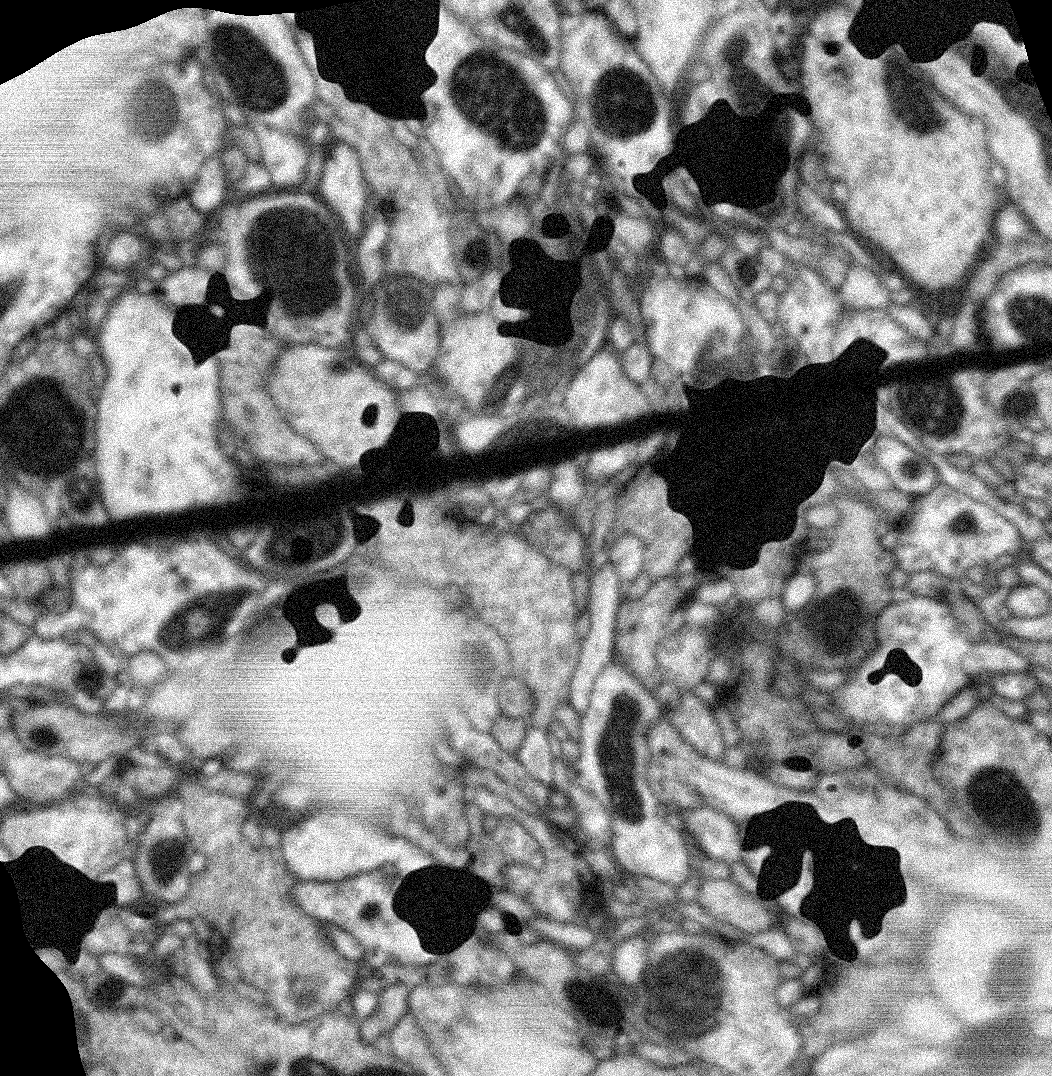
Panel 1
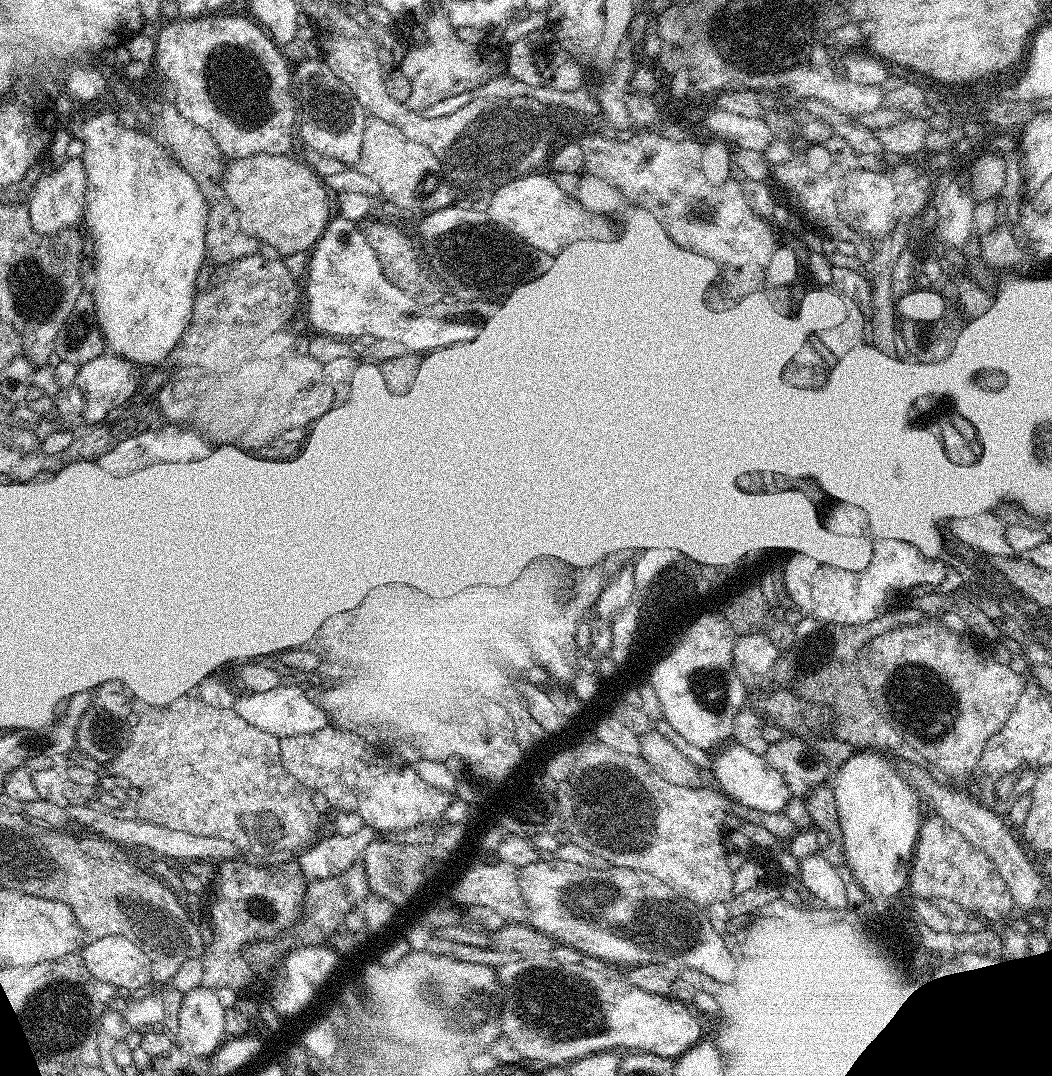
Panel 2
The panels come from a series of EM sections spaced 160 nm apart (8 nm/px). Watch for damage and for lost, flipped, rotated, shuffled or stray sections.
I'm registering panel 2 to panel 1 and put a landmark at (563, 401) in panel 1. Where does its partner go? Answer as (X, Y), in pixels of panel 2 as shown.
(494, 212)

